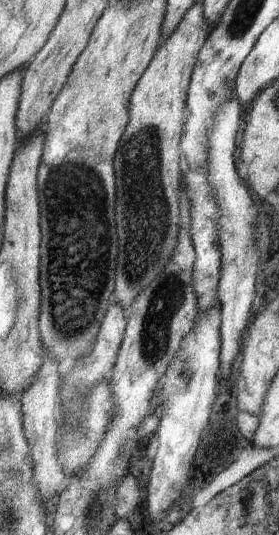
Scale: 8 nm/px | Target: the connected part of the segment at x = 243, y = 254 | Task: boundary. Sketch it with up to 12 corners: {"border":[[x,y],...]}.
{"border":[[234,90],[208,134],[218,204],[218,306],[227,377],[257,299],[254,216],[233,167]]}

